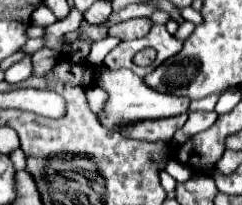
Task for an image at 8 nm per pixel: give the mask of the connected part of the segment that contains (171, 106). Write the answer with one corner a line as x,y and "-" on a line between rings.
108,36
93,43
87,57
88,62
95,68
95,85
101,87
103,91
107,91
107,95
109,95
109,99
105,101
103,111
97,113
97,119
101,121
101,125
105,125
105,129
121,131
121,129
125,129
129,125
135,125
139,121
163,119
163,117
175,117
175,115
187,113
187,109
189,109
189,99
187,97
173,97
173,95
165,95
165,93
157,93
157,91
149,89
131,69
109,69
109,67
102,65
107,52
119,43
120,41
116,37

